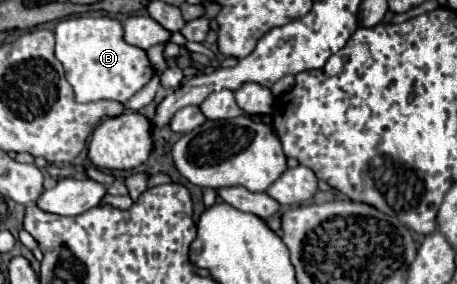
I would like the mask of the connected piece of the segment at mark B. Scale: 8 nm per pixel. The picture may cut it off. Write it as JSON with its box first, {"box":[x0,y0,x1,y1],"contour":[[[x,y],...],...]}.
{"box":[54,17,152,103],"contour":[[[72,17],[64,19],[54,29],[56,57],[64,65],[66,79],[74,87],[80,103],[112,99],[126,103],[152,77],[152,65],[144,49],[124,41],[124,29],[112,17]]]}

